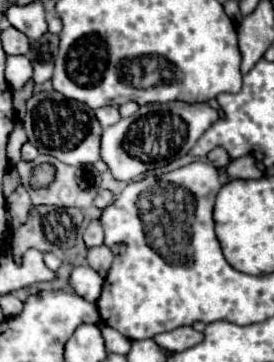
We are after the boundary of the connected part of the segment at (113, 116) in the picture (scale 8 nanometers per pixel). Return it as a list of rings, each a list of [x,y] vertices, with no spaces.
[[[100,107],[100,109],[96,109],[96,117],[98,117],[102,127],[110,127],[110,125],[120,121],[118,107]]]

